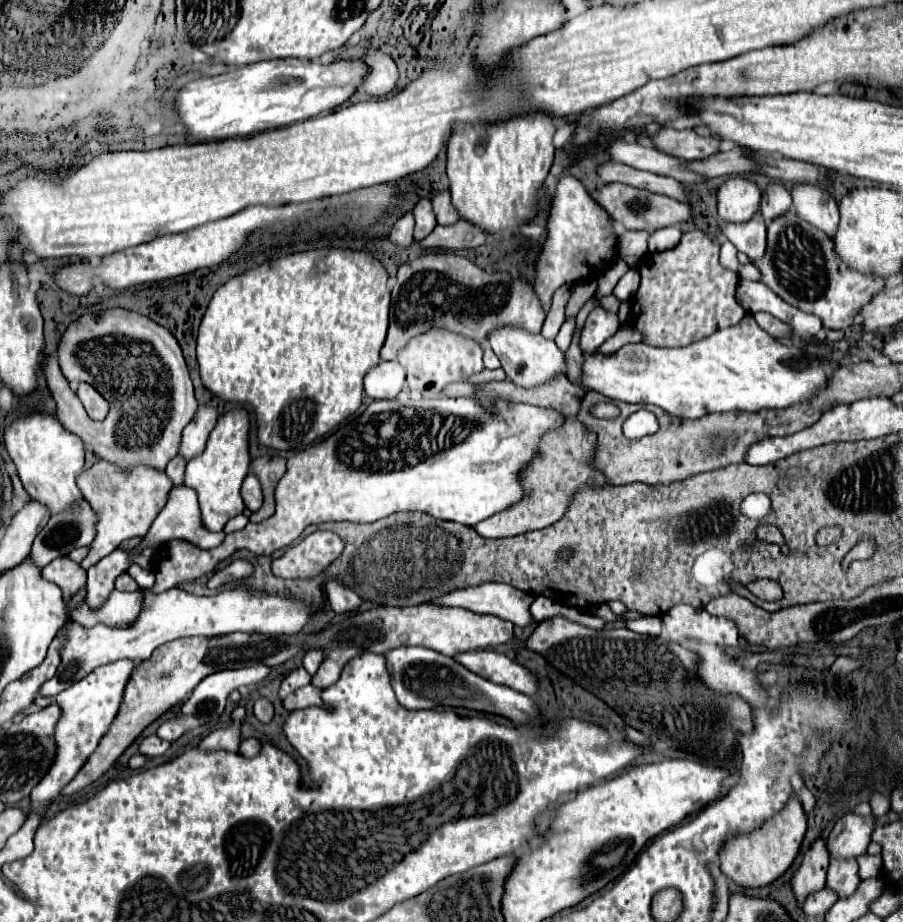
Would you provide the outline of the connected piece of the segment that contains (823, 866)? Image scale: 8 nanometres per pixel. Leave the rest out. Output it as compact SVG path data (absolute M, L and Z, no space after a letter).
M822 838L814 840L810 848L804 852L800 868L794 872L792 878L792 888L796 894L798 904L804 904L806 894L820 890L826 886L826 870L828 870L828 860L830 854L826 850L826 842Z

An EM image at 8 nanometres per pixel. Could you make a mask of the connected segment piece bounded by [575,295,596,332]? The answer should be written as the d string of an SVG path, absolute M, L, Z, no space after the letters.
M593 295L586 304L582 307L582 309L579 311L578 315L576 316L576 330L582 329L586 318L588 317L588 314L595 308L595 295Z

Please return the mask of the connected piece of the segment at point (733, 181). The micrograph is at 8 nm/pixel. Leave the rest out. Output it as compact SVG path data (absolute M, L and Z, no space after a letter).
M742 176L728 178L716 190L718 216L724 222L746 222L760 208L760 188Z

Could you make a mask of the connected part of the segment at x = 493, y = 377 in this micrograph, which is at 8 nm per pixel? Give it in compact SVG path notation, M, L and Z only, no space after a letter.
M502 368L496 370L484 369L481 373L472 375L465 379L465 382L481 384L490 381L502 381L506 379L505 372Z

